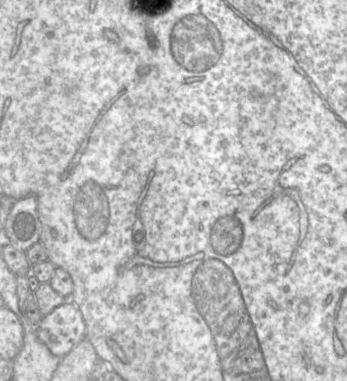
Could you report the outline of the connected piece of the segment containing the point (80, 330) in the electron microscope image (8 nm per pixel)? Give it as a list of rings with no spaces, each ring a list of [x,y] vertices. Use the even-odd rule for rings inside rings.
[[[70,300],[44,316],[36,327],[39,340],[61,358],[86,338],[82,313]]]

